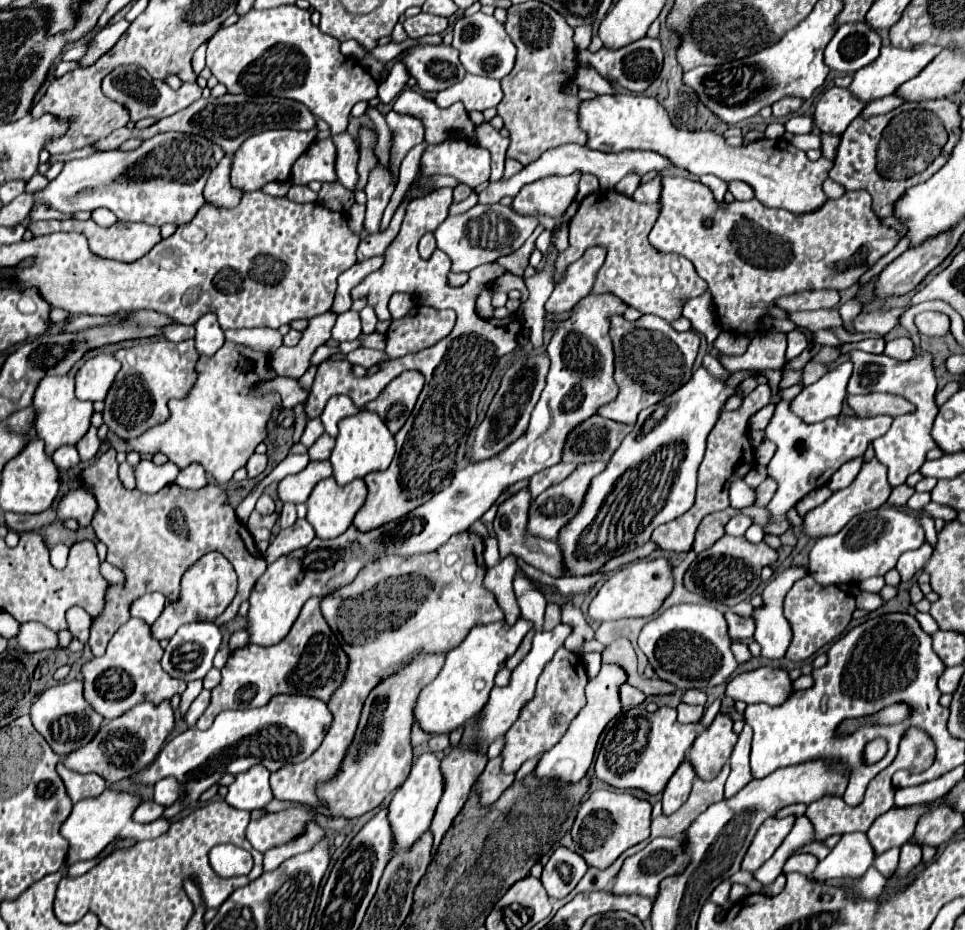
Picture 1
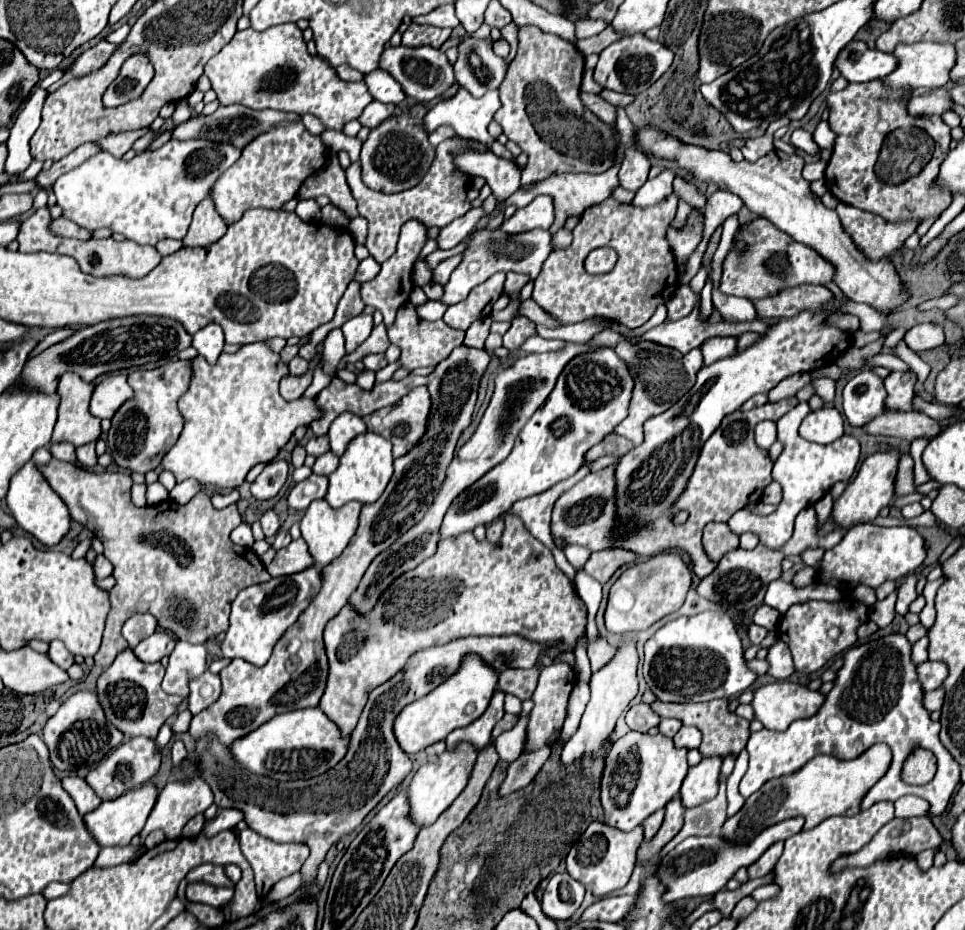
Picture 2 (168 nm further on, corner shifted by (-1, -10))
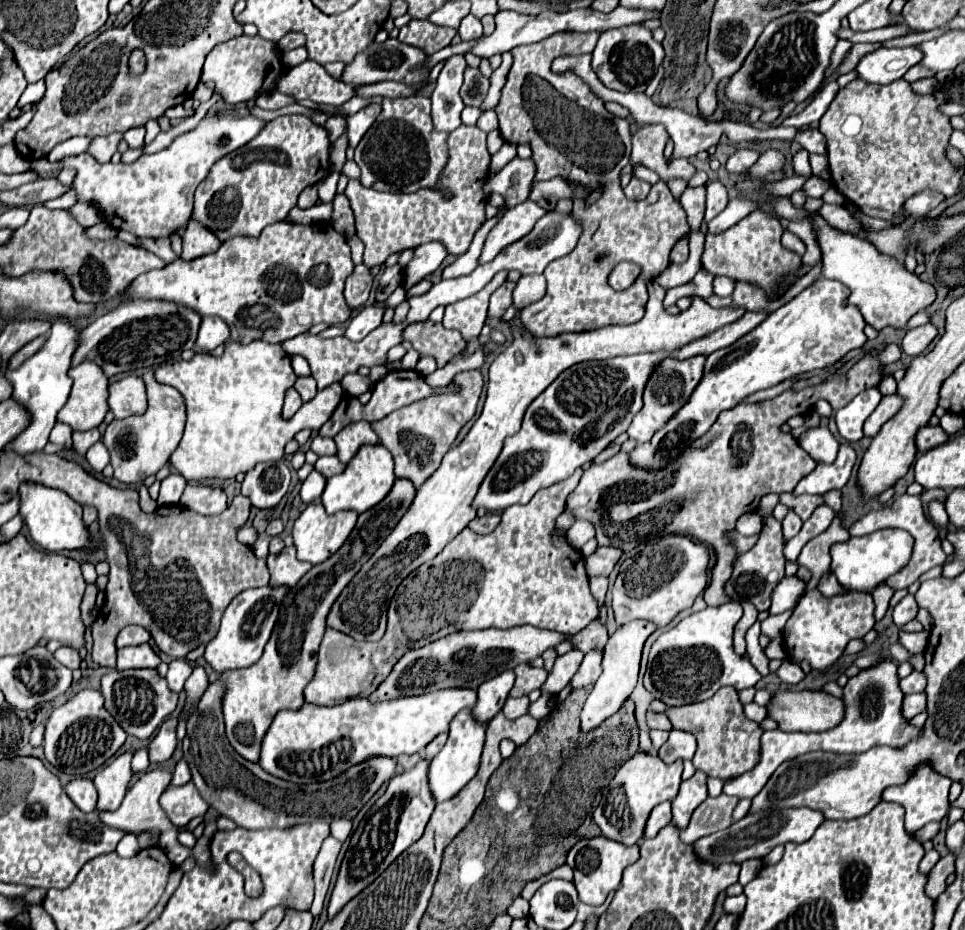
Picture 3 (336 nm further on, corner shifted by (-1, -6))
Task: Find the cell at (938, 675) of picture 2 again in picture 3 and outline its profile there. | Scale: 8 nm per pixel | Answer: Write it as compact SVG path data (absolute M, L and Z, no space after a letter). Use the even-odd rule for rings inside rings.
M911 672L907 678L901 680L901 690L907 692L907 694L913 694L913 692L923 692L927 686L927 678L925 678L925 672Z

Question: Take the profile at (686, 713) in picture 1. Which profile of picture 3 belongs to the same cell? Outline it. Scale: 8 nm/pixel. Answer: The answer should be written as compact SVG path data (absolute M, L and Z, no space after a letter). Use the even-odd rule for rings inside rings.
M671 730L669 740L659 748L659 756L667 764L671 764L677 758L683 758L683 760L689 758L691 760L693 754L695 754L695 746L697 746L697 740L695 740L695 736L691 732Z

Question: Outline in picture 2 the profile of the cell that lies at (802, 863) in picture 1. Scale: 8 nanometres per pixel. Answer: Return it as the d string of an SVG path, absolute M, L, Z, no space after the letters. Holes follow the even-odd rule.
M767 884L767 886L759 886L751 896L753 896L757 902L763 902L763 900L769 900L769 898L777 896L777 892L779 892L779 886Z

